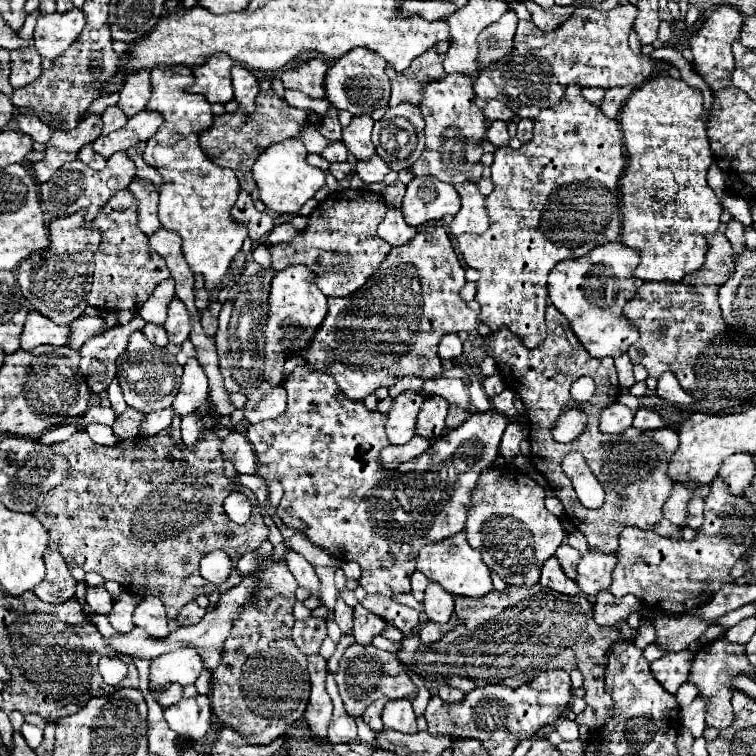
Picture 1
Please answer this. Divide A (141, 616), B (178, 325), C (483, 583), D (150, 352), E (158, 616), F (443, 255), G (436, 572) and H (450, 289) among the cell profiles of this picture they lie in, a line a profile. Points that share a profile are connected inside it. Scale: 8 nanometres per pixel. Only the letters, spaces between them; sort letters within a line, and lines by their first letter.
A E
B
C G
D
F H

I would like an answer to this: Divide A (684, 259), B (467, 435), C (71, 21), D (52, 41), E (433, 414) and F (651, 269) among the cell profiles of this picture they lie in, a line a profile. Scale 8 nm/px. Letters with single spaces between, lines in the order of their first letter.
A F
B
C D
E

